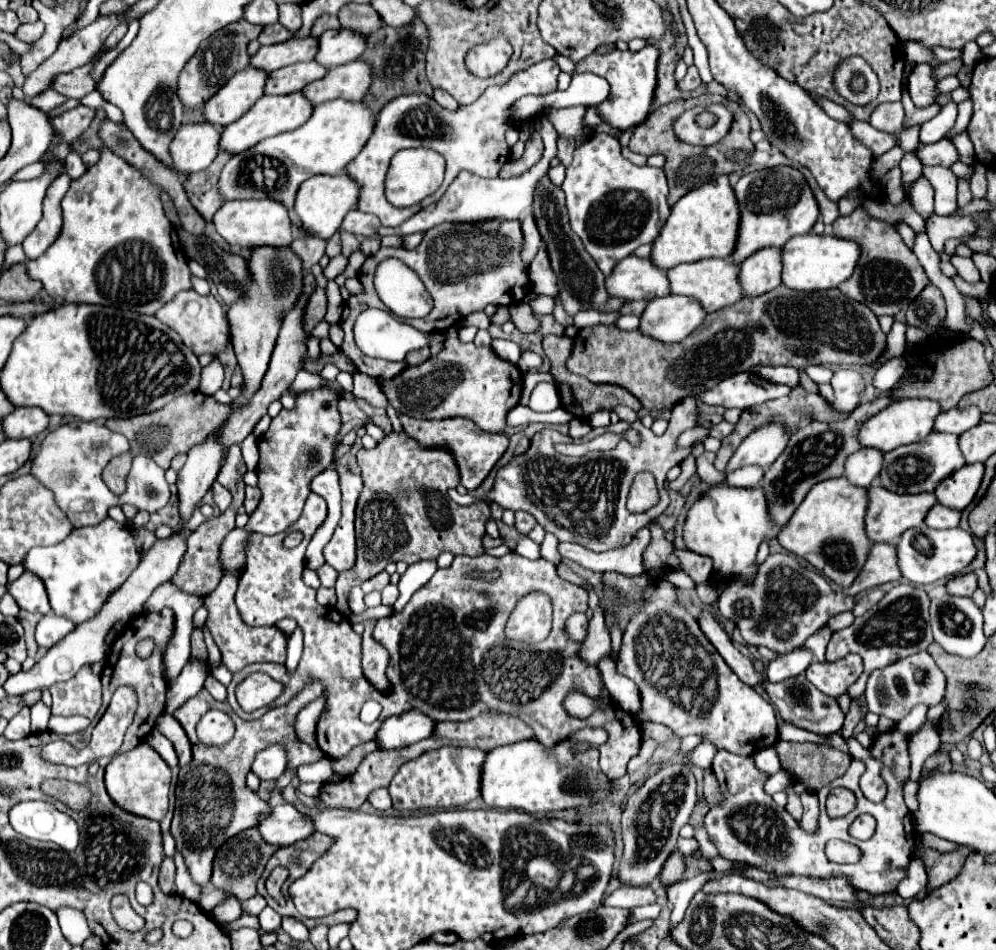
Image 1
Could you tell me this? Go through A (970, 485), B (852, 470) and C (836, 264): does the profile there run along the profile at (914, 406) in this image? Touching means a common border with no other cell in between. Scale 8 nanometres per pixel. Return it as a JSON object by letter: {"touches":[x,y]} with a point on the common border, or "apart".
{"A":"apart","B":{"touches":[873,447]},"C":"apart"}

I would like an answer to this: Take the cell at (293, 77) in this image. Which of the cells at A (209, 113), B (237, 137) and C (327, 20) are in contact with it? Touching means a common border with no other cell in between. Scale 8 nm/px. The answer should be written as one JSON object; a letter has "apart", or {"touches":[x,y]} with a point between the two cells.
{"A":{"touches":[264,83]},"B":{"touches":[281,94]},"C":"apart"}

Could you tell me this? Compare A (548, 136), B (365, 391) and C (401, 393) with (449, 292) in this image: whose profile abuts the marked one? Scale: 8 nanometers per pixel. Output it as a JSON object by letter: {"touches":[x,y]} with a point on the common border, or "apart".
{"A":{"touches":[471,222]},"B":{"touches":[367,374]},"C":{"touches":[394,375]}}

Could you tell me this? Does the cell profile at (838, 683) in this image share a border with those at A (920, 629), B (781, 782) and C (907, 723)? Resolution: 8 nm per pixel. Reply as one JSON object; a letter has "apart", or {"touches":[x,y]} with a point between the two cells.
{"A":{"touches":[846,655]},"B":"apart","C":"apart"}

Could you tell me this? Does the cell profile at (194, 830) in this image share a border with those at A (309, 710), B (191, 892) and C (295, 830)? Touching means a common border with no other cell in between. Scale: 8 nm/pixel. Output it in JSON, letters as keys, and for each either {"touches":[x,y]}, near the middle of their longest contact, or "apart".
{"A":{"touches":[294,721]},"B":{"touches":[187,869]},"C":{"touches":[259,814]}}

